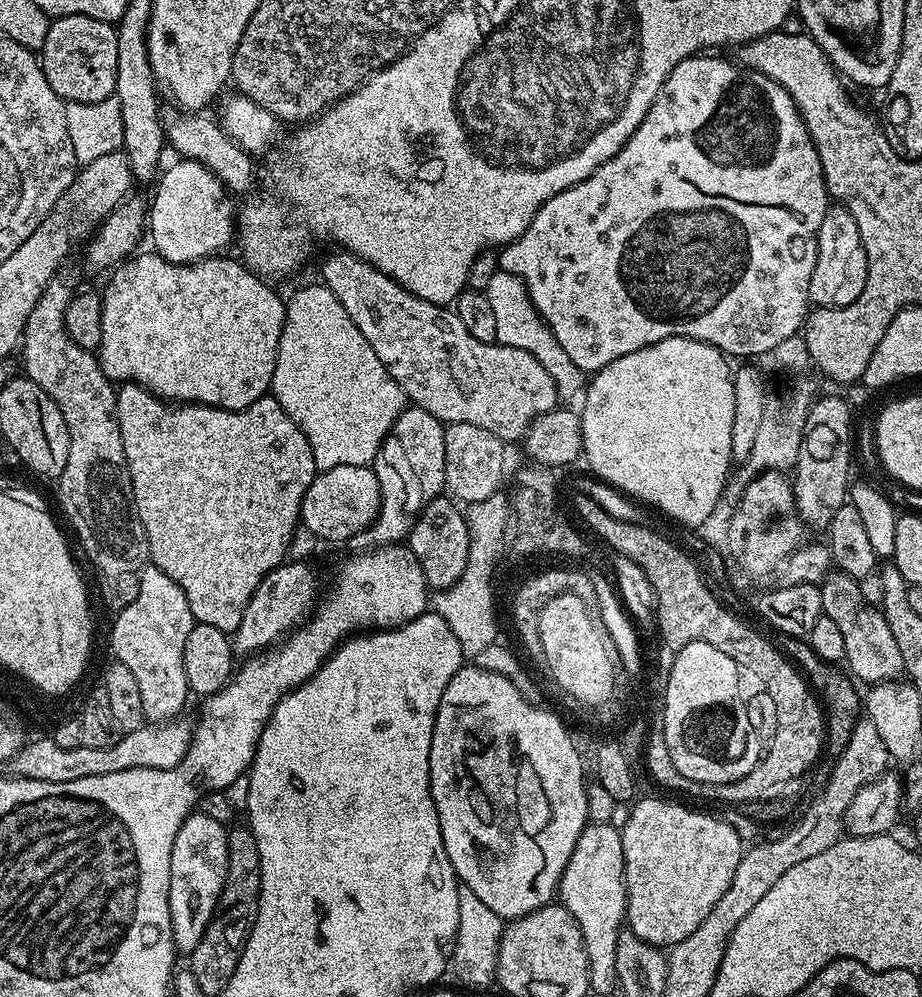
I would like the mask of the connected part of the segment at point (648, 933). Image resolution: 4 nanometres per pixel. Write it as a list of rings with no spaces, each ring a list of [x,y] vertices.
[[[656,796],[639,800],[631,805],[628,821],[620,828],[628,895],[626,928],[642,942],[668,950],[690,938],[714,910],[714,902],[726,894],[746,845],[719,815],[707,816]]]

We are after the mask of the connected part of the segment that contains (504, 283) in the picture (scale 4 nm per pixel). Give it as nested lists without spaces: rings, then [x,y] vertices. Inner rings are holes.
[[[501,270],[494,274],[494,278],[490,278],[490,286],[486,286],[483,293],[494,310],[494,319],[498,325],[497,341],[506,346],[514,346],[518,350],[526,350],[526,354],[534,354],[534,358],[546,368],[546,374],[554,378],[557,397],[576,395],[579,397],[586,388],[586,373],[578,366],[574,366],[574,362],[570,362],[570,354],[562,350],[558,338],[554,338],[547,322],[532,305],[524,281],[514,274]]]

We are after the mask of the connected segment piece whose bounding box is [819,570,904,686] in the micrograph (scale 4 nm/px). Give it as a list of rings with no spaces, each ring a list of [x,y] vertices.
[[[836,570],[819,585],[819,589],[822,594],[824,615],[838,625],[838,630],[846,641],[844,660],[851,675],[857,681],[865,680],[865,685],[868,686],[881,684],[883,680],[897,679],[904,672],[898,642],[894,642],[894,634],[890,634],[890,626],[886,626],[886,618],[880,613],[879,607],[871,604],[862,594],[858,581],[853,576]]]

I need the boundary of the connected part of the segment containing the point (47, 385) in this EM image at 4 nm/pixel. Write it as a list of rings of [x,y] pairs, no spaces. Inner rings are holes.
[[[57,278],[48,284],[34,310],[30,310],[22,341],[22,372],[42,386],[54,398],[58,410],[62,410],[70,434],[70,454],[66,454],[66,466],[58,478],[60,508],[68,515],[96,571],[96,584],[105,606],[118,613],[138,598],[140,571],[150,564],[148,539],[132,500],[128,463],[116,421],[116,388],[102,370],[99,359],[68,337],[64,319],[74,292],[62,280]]]

